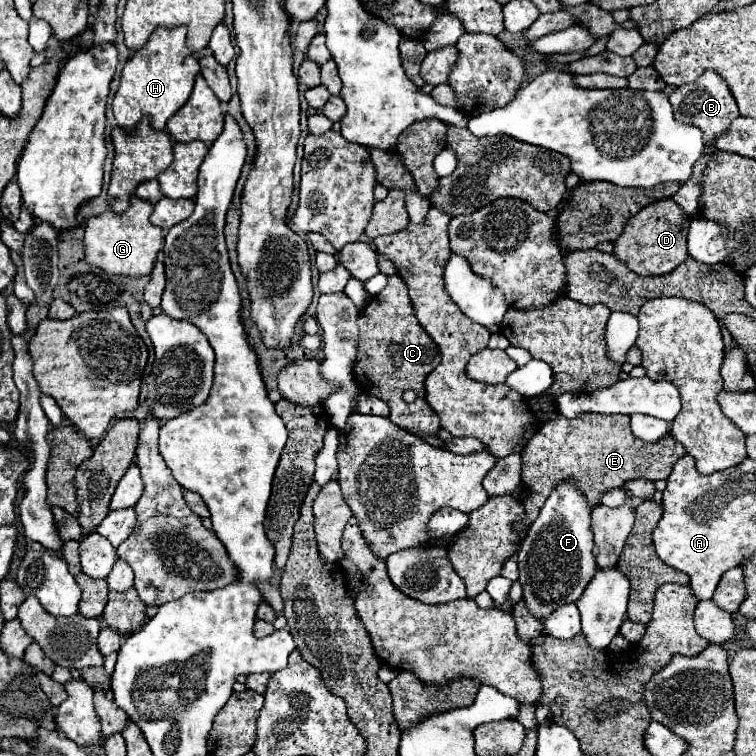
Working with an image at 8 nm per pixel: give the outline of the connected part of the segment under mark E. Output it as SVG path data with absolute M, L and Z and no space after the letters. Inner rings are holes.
M583 413L575 419L557 415L553 421L545 423L521 451L521 485L527 493L519 499L525 509L525 517L515 523L515 531L523 533L531 527L539 509L559 481L575 481L587 497L587 503L599 505L603 493L609 489L619 489L631 479L667 479L675 461L685 453L685 447L673 441L671 435L657 443L643 443L635 439L629 429L627 415Z

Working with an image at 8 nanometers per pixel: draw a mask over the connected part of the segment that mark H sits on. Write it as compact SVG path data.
M157 27L147 45L133 53L123 67L121 83L113 99L113 113L117 125L131 133L143 117L151 119L155 131L165 131L167 119L179 111L191 95L195 75L199 73L197 57L185 47L185 27Z

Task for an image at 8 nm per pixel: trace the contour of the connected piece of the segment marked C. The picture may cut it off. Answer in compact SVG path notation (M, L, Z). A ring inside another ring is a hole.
M389 275L387 287L369 299L359 315L359 355L355 365L355 381L361 391L373 393L383 399L391 413L391 423L405 431L421 435L437 435L441 429L439 417L429 409L425 401L425 377L439 365L439 349L419 325L413 315L413 307L407 295L407 285L399 275ZM413 389L417 399L413 403L403 401L403 393Z

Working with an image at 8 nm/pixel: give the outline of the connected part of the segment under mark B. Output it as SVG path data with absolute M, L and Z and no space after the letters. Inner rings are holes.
M707 69L693 83L687 83L683 87L677 87L669 95L669 101L673 105L673 113L675 113L675 119L677 121L697 125L703 131L705 145L709 145L715 137L719 137L729 127L729 123L735 117L739 117L739 111L737 111L737 103L735 103L733 93L729 91L729 87L723 81L723 77L719 77L719 73L715 73L713 69Z

